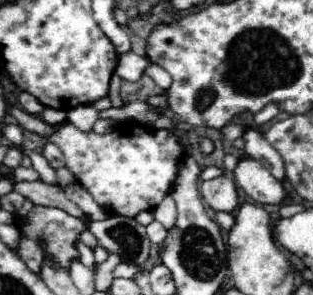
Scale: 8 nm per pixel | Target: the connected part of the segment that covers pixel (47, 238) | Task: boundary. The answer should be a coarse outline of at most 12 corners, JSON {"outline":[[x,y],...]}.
{"outline":[[35,205],[19,227],[19,259],[69,269],[87,215]]}

